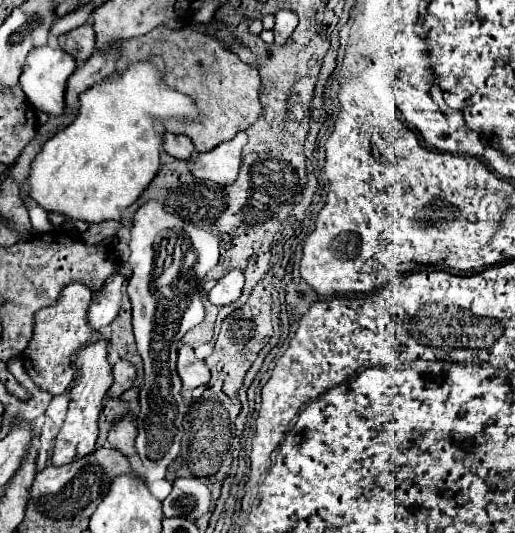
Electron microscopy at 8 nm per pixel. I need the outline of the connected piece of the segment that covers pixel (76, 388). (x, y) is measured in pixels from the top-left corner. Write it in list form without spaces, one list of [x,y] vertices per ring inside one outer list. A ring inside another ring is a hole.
[[[97,340],[87,344],[85,348],[81,348],[75,356],[75,380],[71,386],[71,400],[69,400],[69,410],[67,410],[67,418],[61,426],[61,430],[55,436],[55,448],[51,454],[51,464],[53,466],[63,466],[69,462],[75,462],[87,454],[91,454],[95,450],[95,440],[97,440],[97,420],[99,414],[103,410],[103,400],[105,394],[113,382],[111,376],[111,366],[107,362],[107,354],[109,354],[109,342],[107,340]]]

